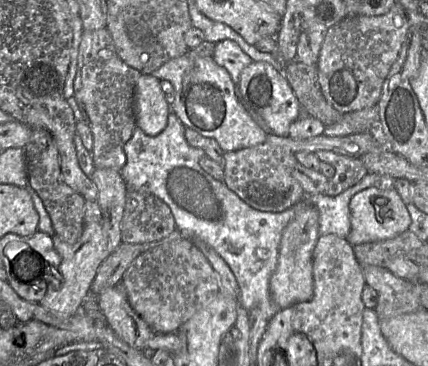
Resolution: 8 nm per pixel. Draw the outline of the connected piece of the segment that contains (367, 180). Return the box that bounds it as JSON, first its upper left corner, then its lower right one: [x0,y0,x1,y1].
[305,173,380,238]

